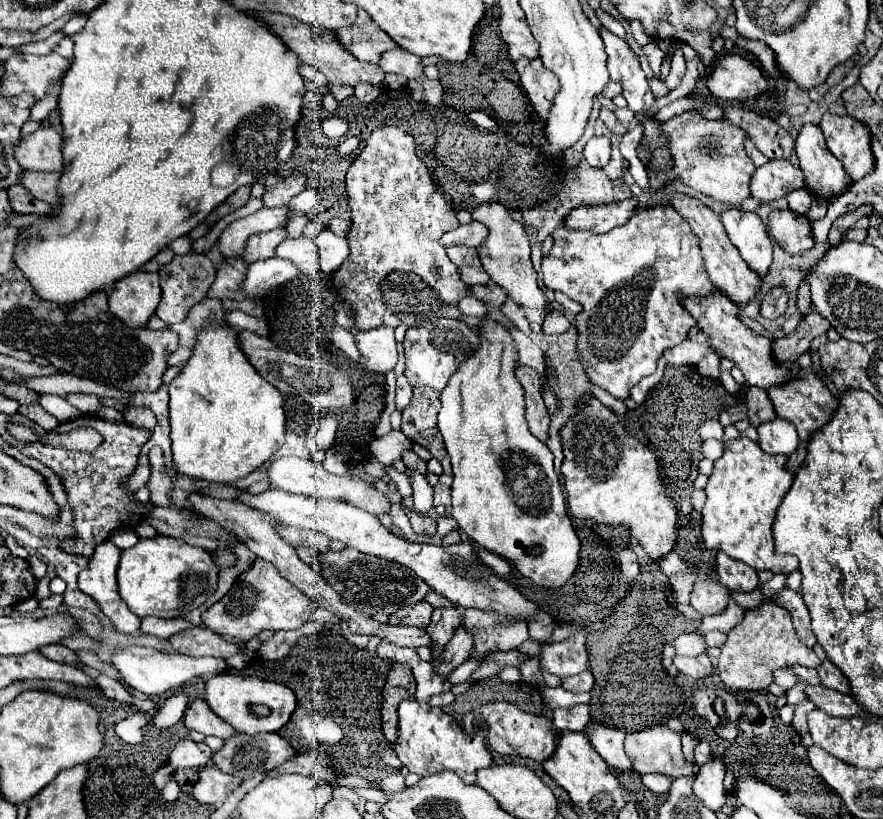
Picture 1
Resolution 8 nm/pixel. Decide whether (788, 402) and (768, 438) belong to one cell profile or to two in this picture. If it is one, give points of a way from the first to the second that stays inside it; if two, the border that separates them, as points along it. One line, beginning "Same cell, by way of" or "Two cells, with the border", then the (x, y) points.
Two cells, with the border (777, 417), (789, 420), (791, 424), (795, 425), (800, 441)

